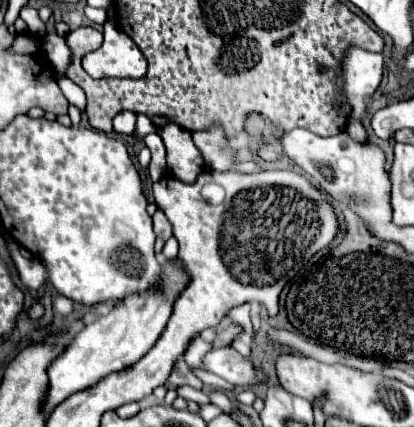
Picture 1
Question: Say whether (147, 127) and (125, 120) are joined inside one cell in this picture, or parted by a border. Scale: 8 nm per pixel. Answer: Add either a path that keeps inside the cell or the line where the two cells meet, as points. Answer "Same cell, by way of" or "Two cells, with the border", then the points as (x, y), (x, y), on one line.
Two cells, with the border (134, 137), (137, 125), (137, 116)

